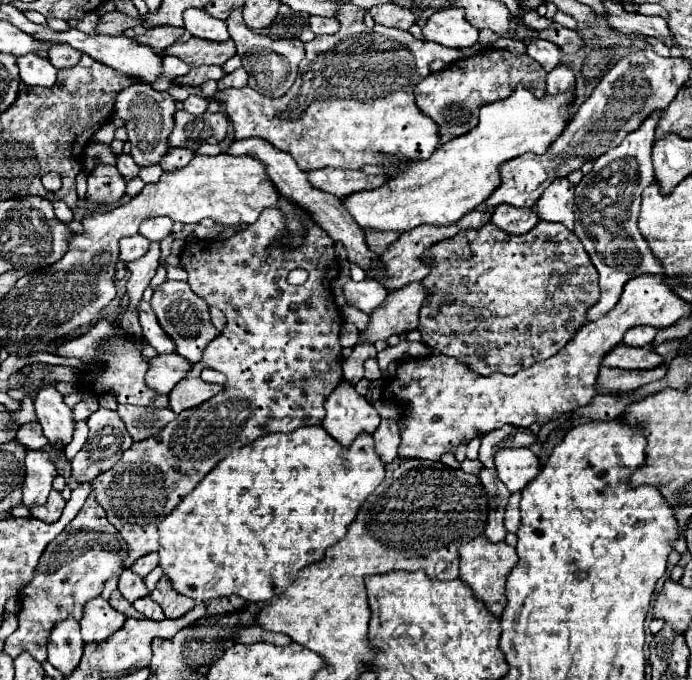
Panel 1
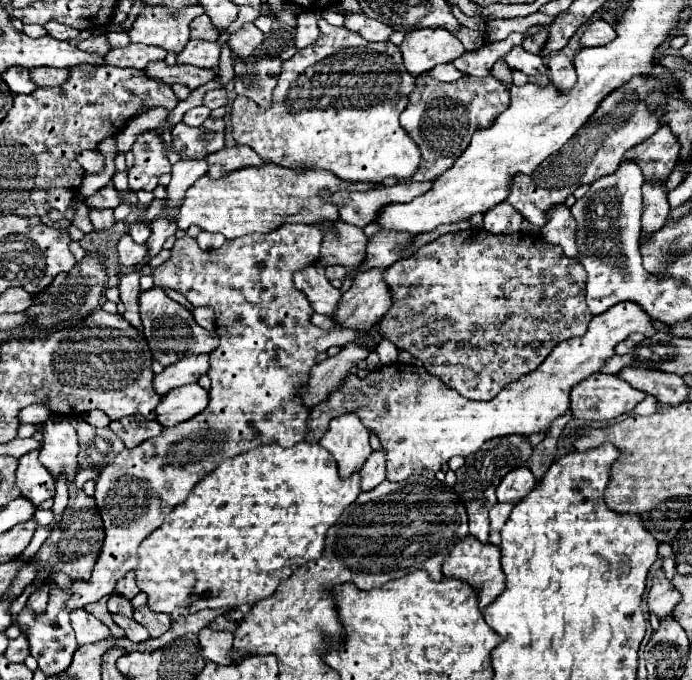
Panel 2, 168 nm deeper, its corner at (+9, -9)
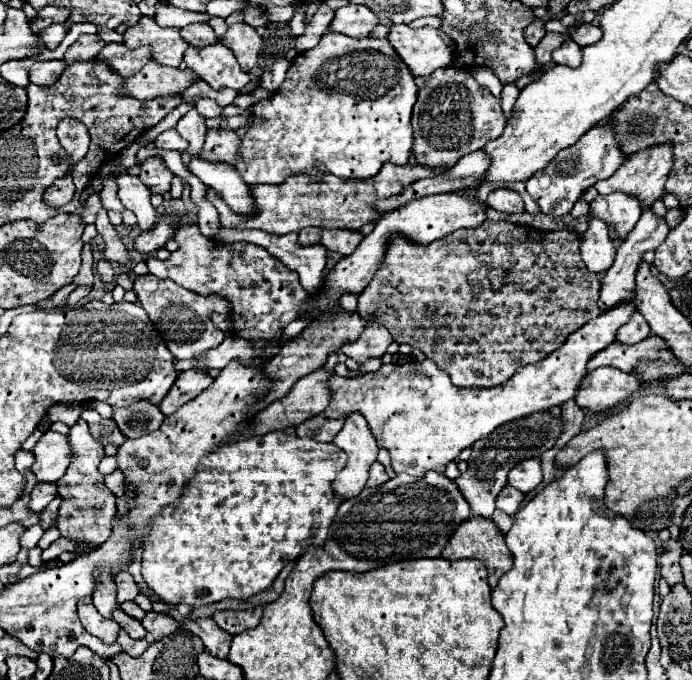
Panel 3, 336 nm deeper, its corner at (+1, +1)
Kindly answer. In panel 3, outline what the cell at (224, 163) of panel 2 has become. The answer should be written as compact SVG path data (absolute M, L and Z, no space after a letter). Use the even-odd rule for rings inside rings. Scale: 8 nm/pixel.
M208 131L200 159L210 163L236 165L240 159L242 139L234 131Z

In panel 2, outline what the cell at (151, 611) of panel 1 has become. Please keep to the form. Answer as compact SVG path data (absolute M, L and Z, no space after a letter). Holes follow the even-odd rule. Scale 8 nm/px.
M112 615L112 619L114 619L114 623L116 623L118 627L122 627L122 629L126 631L124 637L130 639L132 643L142 643L142 641L150 639L148 631L146 631L140 623L136 623L134 619L126 619L126 617L122 617L122 615Z

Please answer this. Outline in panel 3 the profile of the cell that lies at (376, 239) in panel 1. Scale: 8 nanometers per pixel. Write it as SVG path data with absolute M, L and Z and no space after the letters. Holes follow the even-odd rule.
M324 229L322 231L322 243L328 251L336 251L340 255L350 255L364 235L354 229Z

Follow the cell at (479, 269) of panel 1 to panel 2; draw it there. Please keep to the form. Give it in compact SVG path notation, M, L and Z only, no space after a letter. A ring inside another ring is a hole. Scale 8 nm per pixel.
M474 227L446 233L388 267L384 283L392 293L392 307L380 319L382 337L420 359L426 371L442 379L446 387L474 401L494 399L508 383L534 371L560 341L584 335L592 319L584 299L584 267L566 259L558 245L544 243L538 235L528 233L490 235Z

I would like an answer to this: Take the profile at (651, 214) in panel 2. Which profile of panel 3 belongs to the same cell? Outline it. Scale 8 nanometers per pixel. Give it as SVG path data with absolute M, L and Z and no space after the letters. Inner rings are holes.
M644 207L644 209L642 209L642 217L640 217L638 225L628 233L626 243L622 243L622 245L618 247L618 251L616 251L616 261L614 261L614 265L608 269L606 277L602 279L602 289L600 289L600 299L598 299L598 307L600 307L602 311L612 309L614 305L618 305L618 303L630 299L630 297L626 297L626 293L630 293L630 289L634 289L634 277L636 277L638 265L642 263L642 255L644 255L646 251L658 249L658 245L666 239L668 231L670 231L670 227L668 227L668 223L664 221L664 217L658 217L658 215L652 211L652 207Z

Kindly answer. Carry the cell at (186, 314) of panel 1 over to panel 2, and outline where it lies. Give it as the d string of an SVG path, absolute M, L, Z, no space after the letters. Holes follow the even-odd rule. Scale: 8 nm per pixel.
M152 287L148 291L142 291L140 297L140 319L142 319L142 327L144 327L144 337L150 345L150 351L154 355L154 359L168 367L176 361L180 361L182 357L188 357L188 355L200 355L200 353L212 353L220 343L218 343L218 335L212 331L206 331L202 329L192 313L182 307L180 303L172 301L164 289L160 287Z

